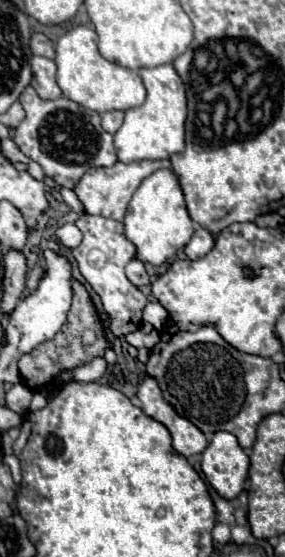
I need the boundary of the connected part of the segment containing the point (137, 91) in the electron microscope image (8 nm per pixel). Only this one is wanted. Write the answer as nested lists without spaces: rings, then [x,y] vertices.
[[[76,26],[56,42],[54,62],[58,66],[56,82],[62,88],[62,94],[88,110],[98,114],[110,110],[128,110],[142,106],[146,100],[146,88],[140,74],[102,58],[98,52],[98,34],[88,26]]]

